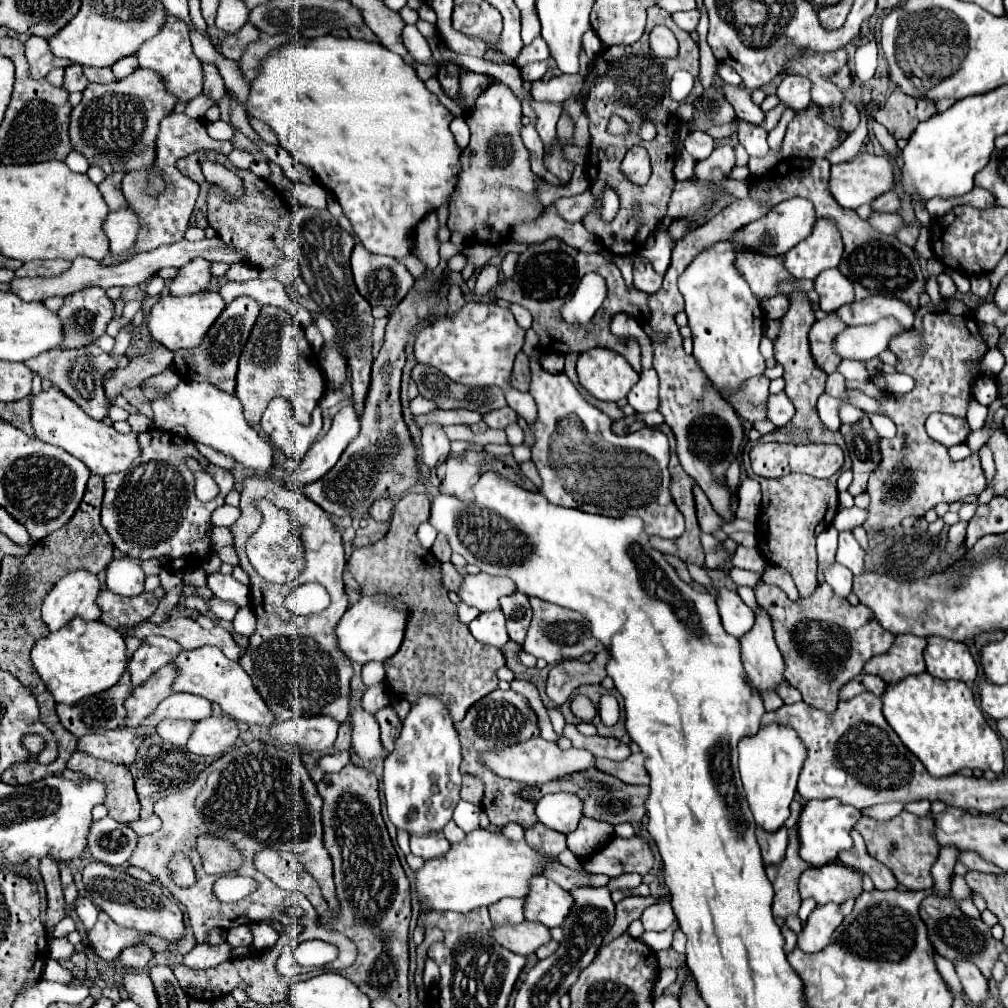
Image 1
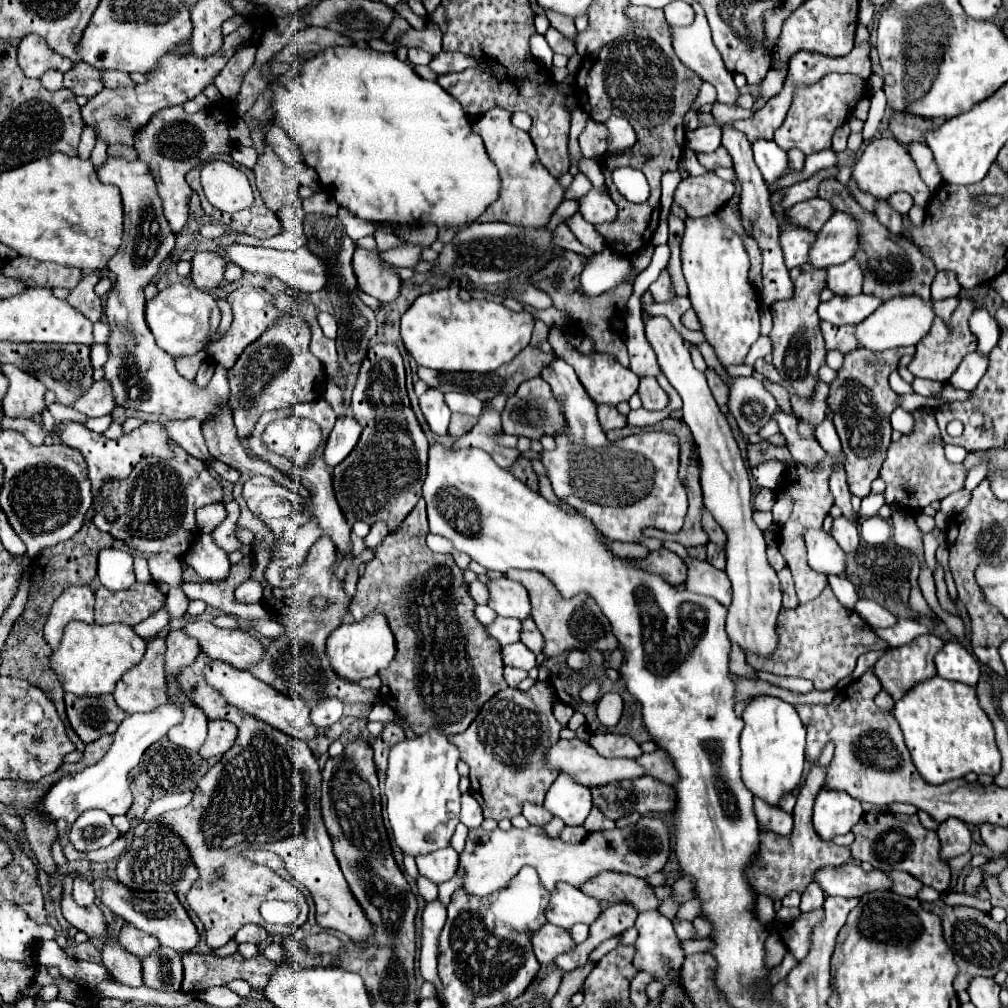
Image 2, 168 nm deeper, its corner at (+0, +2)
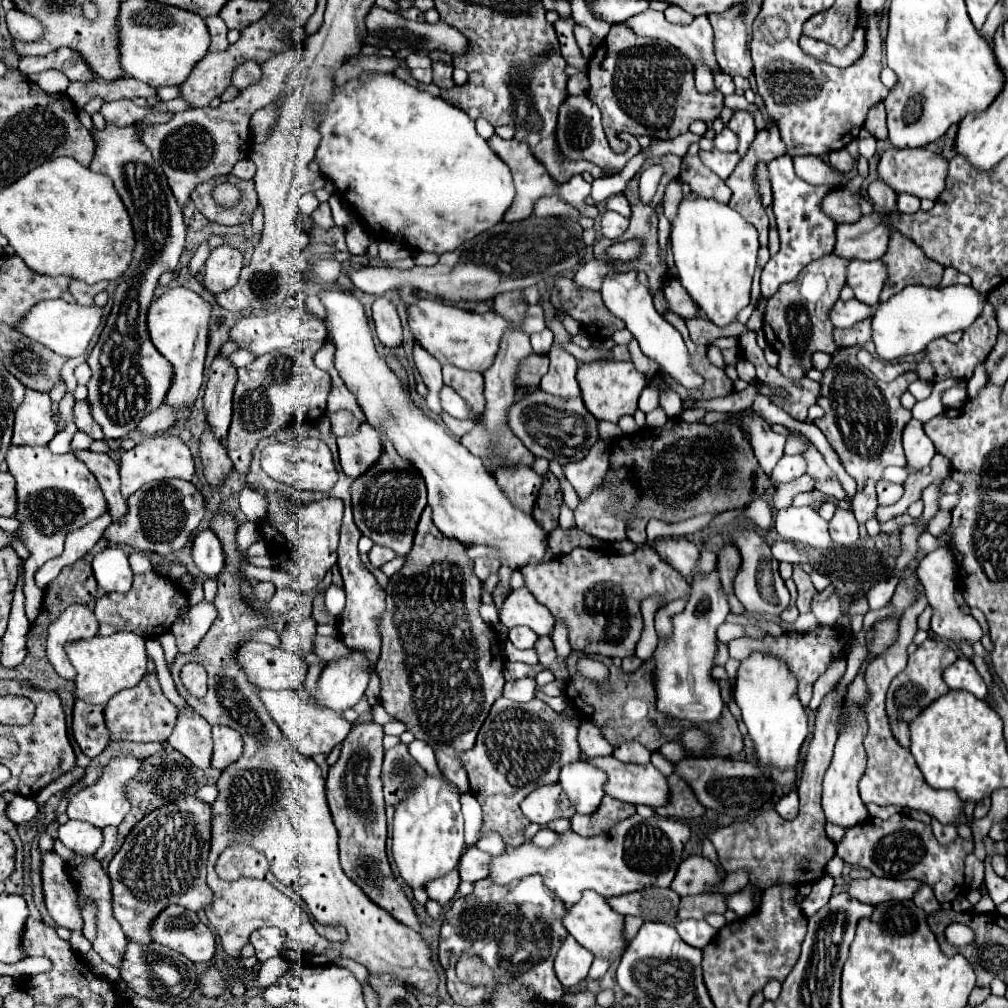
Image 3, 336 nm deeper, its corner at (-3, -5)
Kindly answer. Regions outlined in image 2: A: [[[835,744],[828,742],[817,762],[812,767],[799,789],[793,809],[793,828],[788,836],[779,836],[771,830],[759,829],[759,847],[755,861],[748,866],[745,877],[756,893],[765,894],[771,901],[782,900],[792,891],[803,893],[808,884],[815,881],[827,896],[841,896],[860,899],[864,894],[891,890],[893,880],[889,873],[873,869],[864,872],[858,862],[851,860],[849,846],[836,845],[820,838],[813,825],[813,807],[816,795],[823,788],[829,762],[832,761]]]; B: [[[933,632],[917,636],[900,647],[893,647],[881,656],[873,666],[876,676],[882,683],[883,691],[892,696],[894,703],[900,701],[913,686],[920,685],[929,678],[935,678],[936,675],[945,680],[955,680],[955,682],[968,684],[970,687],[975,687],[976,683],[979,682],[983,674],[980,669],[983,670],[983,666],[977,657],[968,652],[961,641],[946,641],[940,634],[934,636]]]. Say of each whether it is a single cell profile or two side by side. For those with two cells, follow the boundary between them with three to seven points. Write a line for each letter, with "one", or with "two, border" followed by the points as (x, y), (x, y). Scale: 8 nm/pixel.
A: two, border (850, 860), (836, 866), (823, 867), (814, 875), (814, 880)
B: two, border (945, 640), (943, 646), (934, 657), (937, 674)

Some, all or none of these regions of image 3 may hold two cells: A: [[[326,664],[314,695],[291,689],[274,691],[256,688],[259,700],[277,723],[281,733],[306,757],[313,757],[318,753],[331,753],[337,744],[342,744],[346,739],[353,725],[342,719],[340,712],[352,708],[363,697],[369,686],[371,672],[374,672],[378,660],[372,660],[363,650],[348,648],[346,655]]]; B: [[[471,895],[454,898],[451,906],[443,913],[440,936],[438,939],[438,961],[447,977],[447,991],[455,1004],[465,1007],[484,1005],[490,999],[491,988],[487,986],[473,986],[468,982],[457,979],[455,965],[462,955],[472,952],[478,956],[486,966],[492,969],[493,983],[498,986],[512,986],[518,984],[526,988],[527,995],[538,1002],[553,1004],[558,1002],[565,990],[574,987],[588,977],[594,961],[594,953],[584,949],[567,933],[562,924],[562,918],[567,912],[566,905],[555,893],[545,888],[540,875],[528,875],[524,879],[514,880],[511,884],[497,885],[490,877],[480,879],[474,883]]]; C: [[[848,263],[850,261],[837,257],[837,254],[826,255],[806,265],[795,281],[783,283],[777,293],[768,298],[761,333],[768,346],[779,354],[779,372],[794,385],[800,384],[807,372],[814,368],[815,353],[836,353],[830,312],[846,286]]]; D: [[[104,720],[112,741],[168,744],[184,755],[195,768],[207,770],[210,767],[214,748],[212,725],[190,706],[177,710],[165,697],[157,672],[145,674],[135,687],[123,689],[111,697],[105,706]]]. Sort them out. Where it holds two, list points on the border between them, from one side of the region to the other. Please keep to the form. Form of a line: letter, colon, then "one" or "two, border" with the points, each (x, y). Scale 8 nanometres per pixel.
A: two, border (313, 695), (312, 698), (321, 707), (331, 708), (339, 714)
B: two, border (568, 934), (562, 939), (553, 960), (555, 976), (565, 989)
C: one
D: two, border (178, 710), (175, 724), (166, 739), (166, 743)

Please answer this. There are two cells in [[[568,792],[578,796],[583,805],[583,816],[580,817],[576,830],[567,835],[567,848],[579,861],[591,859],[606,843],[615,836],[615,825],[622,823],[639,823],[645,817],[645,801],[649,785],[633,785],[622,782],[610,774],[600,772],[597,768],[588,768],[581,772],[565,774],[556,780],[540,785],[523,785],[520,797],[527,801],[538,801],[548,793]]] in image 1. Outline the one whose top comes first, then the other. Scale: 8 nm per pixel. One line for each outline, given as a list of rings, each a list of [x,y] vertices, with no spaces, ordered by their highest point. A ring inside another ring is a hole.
[[[588,768],[581,772],[565,774],[556,780],[540,785],[523,785],[520,797],[527,801],[538,801],[548,793],[568,792],[578,796],[583,805],[583,815],[608,821],[609,824],[639,823],[645,817],[645,801],[649,793],[649,785],[633,785],[622,782],[610,774],[600,772],[597,768]]]
[[[581,816],[576,830],[567,835],[567,848],[579,861],[591,859],[615,836],[615,825],[608,821]]]

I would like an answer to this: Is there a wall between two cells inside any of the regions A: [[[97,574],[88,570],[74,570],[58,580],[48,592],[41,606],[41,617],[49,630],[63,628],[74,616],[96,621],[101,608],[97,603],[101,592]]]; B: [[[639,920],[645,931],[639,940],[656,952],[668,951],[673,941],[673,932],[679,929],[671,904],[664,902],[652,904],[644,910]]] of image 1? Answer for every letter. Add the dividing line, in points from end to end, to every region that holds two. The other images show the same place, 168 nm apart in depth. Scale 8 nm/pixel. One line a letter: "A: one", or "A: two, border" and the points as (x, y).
A: one
B: two, border (676, 922), (674, 921), (662, 930), (645, 931)

